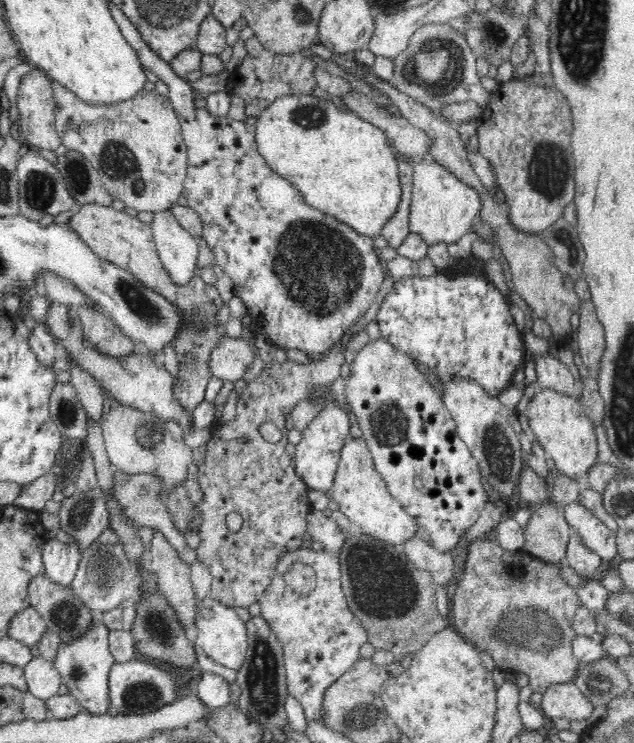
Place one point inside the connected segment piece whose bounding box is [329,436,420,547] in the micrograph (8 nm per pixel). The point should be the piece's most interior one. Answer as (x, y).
(359, 490)

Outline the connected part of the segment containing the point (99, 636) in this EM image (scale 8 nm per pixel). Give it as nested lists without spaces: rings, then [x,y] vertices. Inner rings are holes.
[[[93,619],[92,622],[84,636],[68,643],[62,642],[53,664],[60,674],[61,682],[68,687],[70,695],[78,700],[82,710],[92,715],[108,715],[111,709],[109,673],[116,661],[111,654],[110,630],[102,620]]]

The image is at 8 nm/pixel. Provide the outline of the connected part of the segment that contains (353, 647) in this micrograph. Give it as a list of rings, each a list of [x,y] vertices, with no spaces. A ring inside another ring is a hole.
[[[298,547],[293,551],[286,551],[279,556],[277,564],[278,573],[273,577],[272,582],[259,598],[260,615],[264,617],[269,628],[272,628],[283,648],[286,668],[286,687],[288,693],[296,699],[304,709],[305,719],[308,724],[312,720],[318,720],[323,716],[324,694],[332,684],[336,683],[354,664],[358,663],[360,657],[360,647],[367,642],[367,633],[360,619],[354,616],[347,605],[347,600],[342,592],[342,582],[340,582],[340,561],[338,554],[329,551],[314,551],[312,548]],[[301,561],[312,566],[312,572],[318,577],[317,585],[308,594],[298,594],[294,592],[282,577],[288,570],[290,564]]]

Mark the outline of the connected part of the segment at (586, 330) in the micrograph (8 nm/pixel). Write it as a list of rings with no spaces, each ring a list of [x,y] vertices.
[[[582,299],[580,302],[578,325],[578,348],[582,362],[590,369],[592,374],[600,370],[600,360],[604,354],[604,325],[597,317],[594,303]]]

